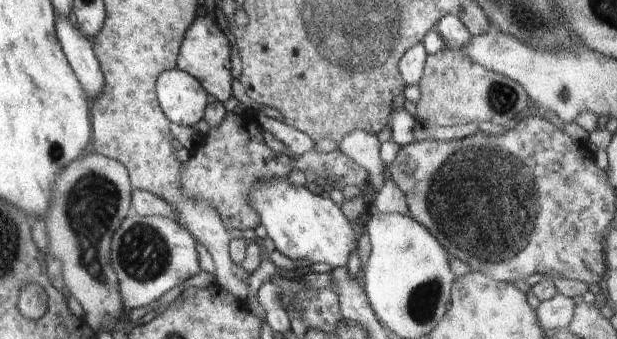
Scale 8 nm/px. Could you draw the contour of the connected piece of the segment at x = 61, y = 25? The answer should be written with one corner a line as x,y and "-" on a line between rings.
56,16
55,30
69,66
92,102
103,92
105,79
91,39
80,32
71,17

